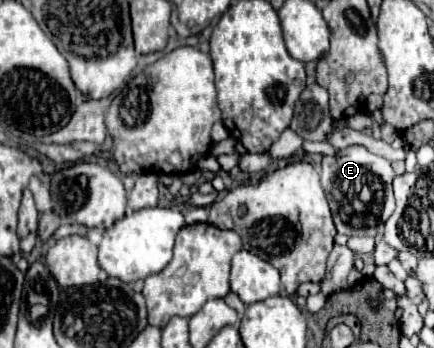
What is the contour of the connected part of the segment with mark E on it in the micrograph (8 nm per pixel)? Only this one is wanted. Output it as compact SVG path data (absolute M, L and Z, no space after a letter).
M347 146L335 156L321 160L321 186L327 194L333 222L339 234L345 236L377 236L383 232L383 222L391 214L391 162L369 152L365 146Z

